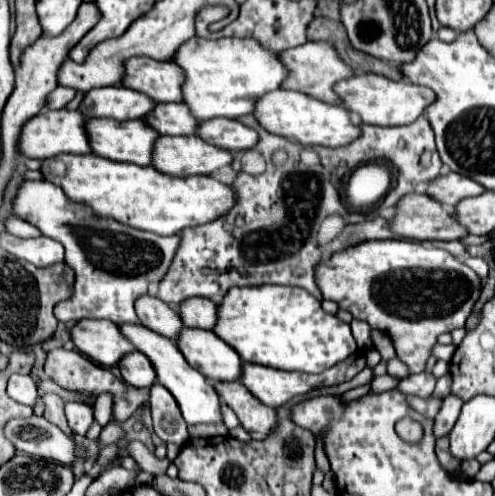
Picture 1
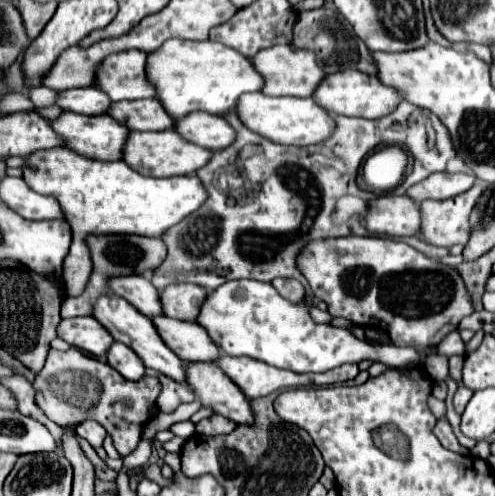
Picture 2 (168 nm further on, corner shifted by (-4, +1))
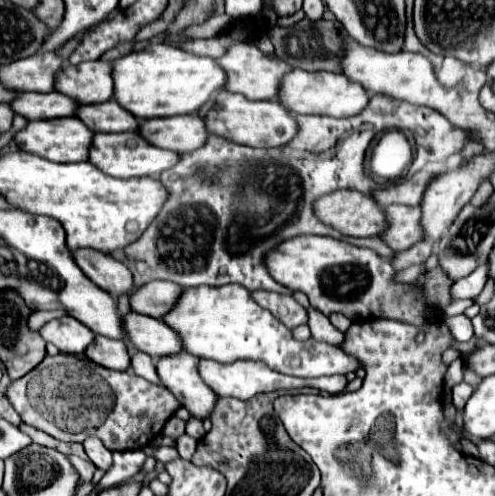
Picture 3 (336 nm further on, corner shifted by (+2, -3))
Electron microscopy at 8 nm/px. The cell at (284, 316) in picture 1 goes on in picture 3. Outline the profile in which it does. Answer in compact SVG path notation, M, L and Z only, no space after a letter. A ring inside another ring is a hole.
M226 284L218 288L184 288L176 300L176 306L162 316L162 322L176 330L182 340L182 348L198 358L210 358L216 362L236 362L240 358L262 360L272 370L298 378L348 374L360 368L360 362L344 354L338 346L330 346L314 338L308 338L306 342L294 340L292 332L284 328L268 310L260 308L244 286Z

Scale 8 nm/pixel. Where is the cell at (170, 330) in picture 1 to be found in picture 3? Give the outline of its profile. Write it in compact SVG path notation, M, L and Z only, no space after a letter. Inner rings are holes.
M78 248L72 252L72 256L74 262L80 266L80 270L108 294L118 296L118 294L130 294L134 290L130 270L120 260L112 258L112 254Z

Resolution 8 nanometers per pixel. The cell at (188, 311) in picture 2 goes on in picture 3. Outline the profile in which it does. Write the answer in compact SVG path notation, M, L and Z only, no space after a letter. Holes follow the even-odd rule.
M166 280L148 282L128 296L130 308L144 316L162 318L174 306L180 290L182 288L174 286L174 282L166 282Z

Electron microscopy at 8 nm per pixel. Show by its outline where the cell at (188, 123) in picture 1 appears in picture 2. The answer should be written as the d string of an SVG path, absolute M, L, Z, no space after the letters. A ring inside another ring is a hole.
M154 98L114 102L110 116L124 122L130 130L172 130L176 126L176 120Z

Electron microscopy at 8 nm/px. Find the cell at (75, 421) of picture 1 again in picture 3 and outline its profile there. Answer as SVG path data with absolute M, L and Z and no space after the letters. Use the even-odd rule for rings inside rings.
M88 438L84 442L84 450L88 454L88 458L96 464L96 468L100 468L102 472L106 472L112 466L112 452L102 446L102 442L98 442L98 438Z

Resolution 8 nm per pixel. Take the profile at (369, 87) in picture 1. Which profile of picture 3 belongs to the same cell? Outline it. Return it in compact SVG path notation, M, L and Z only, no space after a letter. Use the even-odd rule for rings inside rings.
M294 68L286 72L278 84L278 102L296 114L322 114L334 118L346 118L362 112L368 102L366 92L358 82L350 82L346 76L336 72L306 72Z

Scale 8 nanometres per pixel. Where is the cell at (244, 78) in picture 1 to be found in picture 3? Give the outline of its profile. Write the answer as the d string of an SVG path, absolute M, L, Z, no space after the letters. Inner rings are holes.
M150 44L140 52L132 52L128 56L122 56L112 62L112 78L114 78L114 100L124 106L136 120L154 118L154 116L176 116L176 114L190 114L196 112L202 104L208 102L208 98L224 88L224 74L220 66L212 58L206 56L194 56L190 52L184 52L170 44Z

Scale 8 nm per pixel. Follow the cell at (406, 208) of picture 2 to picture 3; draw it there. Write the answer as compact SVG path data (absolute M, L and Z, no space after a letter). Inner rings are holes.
M334 190L314 200L314 214L344 236L378 236L386 226L384 210L358 190Z

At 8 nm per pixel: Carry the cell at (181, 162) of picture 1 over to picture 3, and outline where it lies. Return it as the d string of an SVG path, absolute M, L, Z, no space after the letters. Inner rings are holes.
M122 132L122 134L94 134L90 150L88 150L88 162L92 162L100 172L106 172L114 178L134 178L134 176L152 176L158 178L162 170L168 170L178 162L178 154L170 150L162 150L156 146L150 146L144 138L140 138L138 132Z

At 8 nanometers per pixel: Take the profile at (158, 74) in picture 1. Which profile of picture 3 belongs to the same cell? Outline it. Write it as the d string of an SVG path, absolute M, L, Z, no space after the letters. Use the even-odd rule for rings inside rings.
M94 60L82 62L78 66L66 64L58 70L54 78L54 86L58 92L76 98L80 104L96 104L112 98L114 82L112 82L112 64Z

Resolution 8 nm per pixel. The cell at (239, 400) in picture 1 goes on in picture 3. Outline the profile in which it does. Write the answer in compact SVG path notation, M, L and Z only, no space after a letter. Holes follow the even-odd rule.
M188 352L170 354L156 362L156 372L160 376L160 384L168 388L190 414L206 418L212 412L216 396L202 382L196 356Z

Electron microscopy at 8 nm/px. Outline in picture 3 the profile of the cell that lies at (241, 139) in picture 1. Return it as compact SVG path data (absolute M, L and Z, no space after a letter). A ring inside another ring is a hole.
M192 114L142 120L138 124L138 134L146 138L146 142L150 142L152 146L166 148L178 154L196 150L208 138L204 120Z

